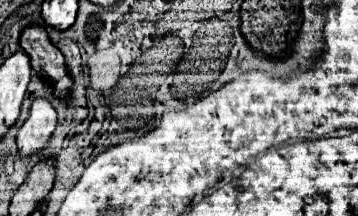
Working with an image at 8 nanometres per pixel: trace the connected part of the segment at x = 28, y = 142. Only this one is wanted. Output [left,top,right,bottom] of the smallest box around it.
[16,98,56,158]

